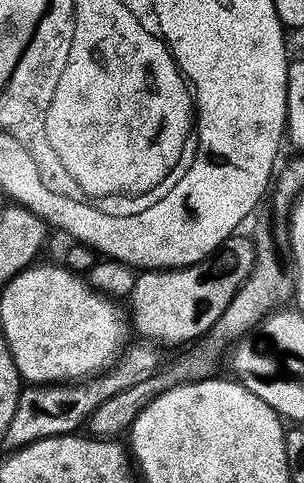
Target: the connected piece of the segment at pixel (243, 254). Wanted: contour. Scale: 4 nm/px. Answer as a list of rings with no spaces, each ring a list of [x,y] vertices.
[[[236,234],[226,240],[213,254],[209,254],[201,262],[190,264],[184,268],[153,268],[143,270],[136,275],[135,285],[129,297],[129,312],[133,317],[133,328],[144,340],[155,341],[160,346],[167,344],[185,344],[198,336],[206,337],[212,326],[225,314],[225,306],[233,302],[233,294],[245,282],[249,270],[255,265],[255,242],[250,235]]]

